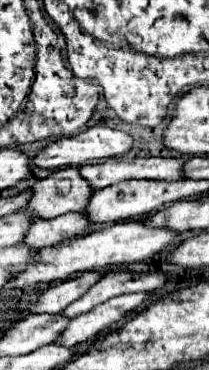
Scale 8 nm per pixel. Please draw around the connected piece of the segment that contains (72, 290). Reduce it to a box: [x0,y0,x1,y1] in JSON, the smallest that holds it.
[29,271,101,313]

